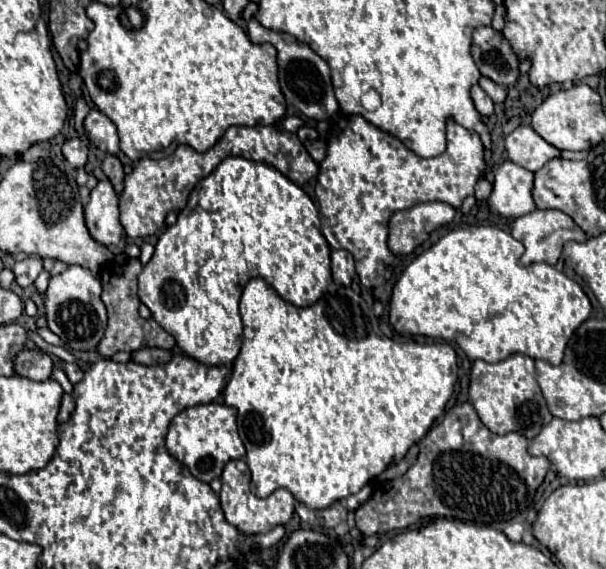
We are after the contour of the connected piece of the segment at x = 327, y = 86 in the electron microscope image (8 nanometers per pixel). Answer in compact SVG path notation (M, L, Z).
M255 18L249 20L247 34L249 34L249 38L251 38L253 44L269 42L269 44L273 44L277 48L277 64L279 64L279 86L281 86L281 92L283 92L285 100L289 104L293 104L301 114L305 114L311 120L327 120L327 118L331 118L331 114L335 114L339 110L339 104L335 100L333 86L331 86L329 66L307 44L297 42L297 38L293 38L291 34L267 30Z

